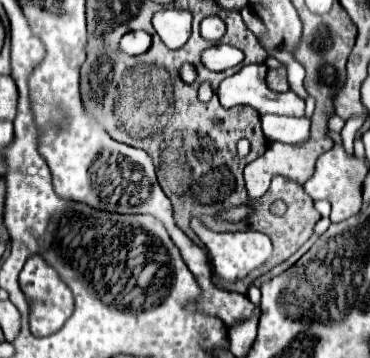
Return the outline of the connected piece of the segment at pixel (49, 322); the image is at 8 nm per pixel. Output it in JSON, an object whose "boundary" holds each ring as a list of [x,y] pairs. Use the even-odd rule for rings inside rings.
{"boundary":[[[40,255],[30,257],[26,261],[26,265],[24,265],[24,269],[20,271],[20,289],[24,291],[24,295],[32,303],[30,329],[32,329],[32,333],[36,337],[46,337],[46,335],[56,333],[66,323],[66,319],[72,315],[72,311],[74,311],[74,297],[72,297],[70,289],[58,277],[56,269],[46,265],[46,261]]]}

